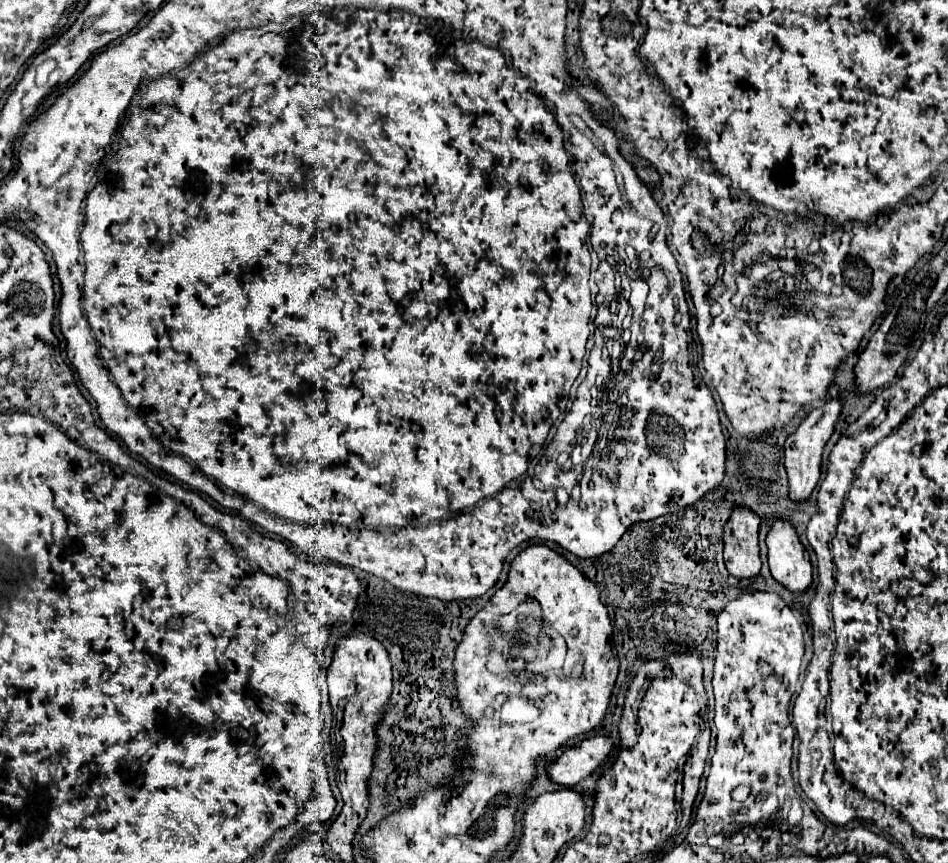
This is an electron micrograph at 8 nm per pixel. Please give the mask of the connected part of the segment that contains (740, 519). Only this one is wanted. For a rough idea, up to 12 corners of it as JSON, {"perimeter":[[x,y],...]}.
{"perimeter":[[737,507],[725,525],[725,565],[737,579],[761,573],[759,517]]}

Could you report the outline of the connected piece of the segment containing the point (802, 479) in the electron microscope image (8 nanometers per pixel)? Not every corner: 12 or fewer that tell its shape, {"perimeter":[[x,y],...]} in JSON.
{"perimeter":[[813,409],[785,441],[789,499],[805,503],[821,479],[823,447],[841,413]]}

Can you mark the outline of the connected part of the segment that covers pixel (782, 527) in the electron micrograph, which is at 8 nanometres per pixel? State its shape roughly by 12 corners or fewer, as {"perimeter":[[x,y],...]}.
{"perimeter":[[793,525],[767,535],[773,579],[791,593],[813,583],[811,561]]}

